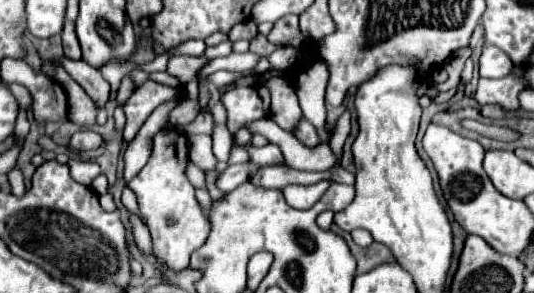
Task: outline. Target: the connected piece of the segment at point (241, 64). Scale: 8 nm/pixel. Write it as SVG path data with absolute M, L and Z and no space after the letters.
M253 52L242 54L231 53L231 56L218 57L210 60L197 74L198 78L208 77L217 70L227 70L230 72L245 72L255 68L257 60L261 56Z

